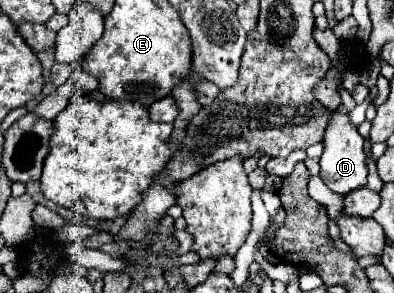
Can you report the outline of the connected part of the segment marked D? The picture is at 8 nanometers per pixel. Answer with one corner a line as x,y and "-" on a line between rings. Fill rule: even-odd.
333,112
333,118
325,130
325,138
323,138
325,150
321,156
321,172
319,176
323,178
323,182
337,194
345,196
361,186
367,184
367,156
363,150
363,138
357,134
357,128
349,122
347,114
341,112

